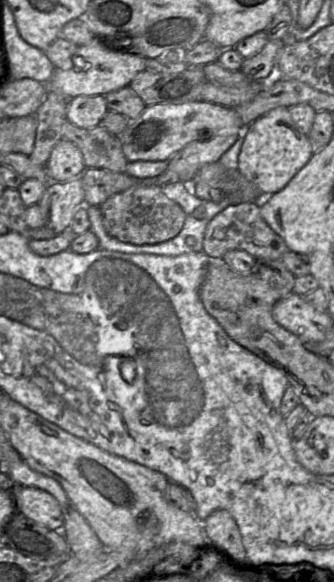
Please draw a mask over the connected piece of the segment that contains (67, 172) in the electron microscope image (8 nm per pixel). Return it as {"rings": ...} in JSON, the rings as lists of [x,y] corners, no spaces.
{"rings":[[[64,138],[54,146],[46,164],[49,182],[66,182],[80,177],[85,169],[83,154],[79,147]]]}

